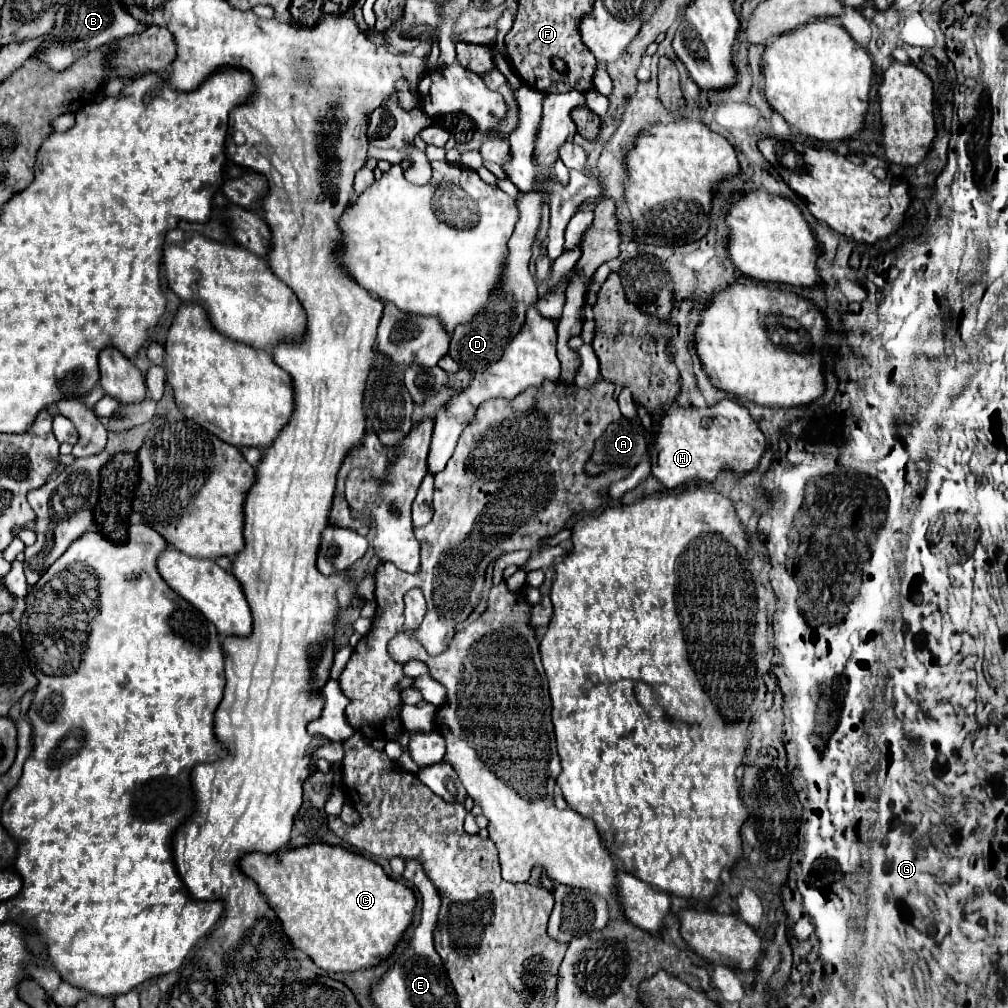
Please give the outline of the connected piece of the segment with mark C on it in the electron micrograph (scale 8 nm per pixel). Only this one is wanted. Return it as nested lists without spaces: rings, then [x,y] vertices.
[[[311,843],[273,855],[243,855],[239,869],[251,877],[279,917],[285,935],[325,971],[357,971],[383,961],[409,927],[415,895],[389,879],[371,859],[341,845]]]

